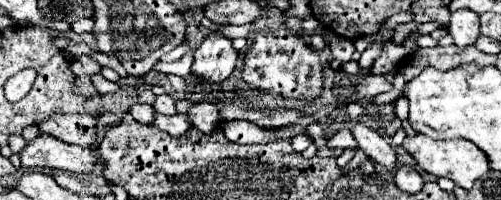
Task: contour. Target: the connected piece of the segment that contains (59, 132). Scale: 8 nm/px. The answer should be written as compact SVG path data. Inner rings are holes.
M86 110L76 114L54 114L38 124L38 128L62 142L92 146L96 142L96 120Z

